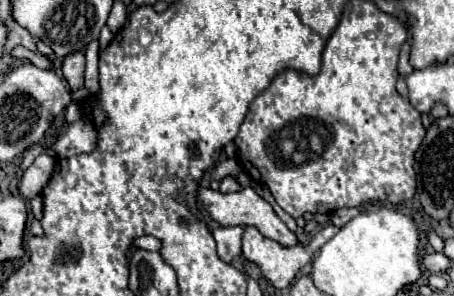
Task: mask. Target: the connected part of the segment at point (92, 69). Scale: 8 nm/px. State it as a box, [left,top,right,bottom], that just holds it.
[84,39,100,93]

